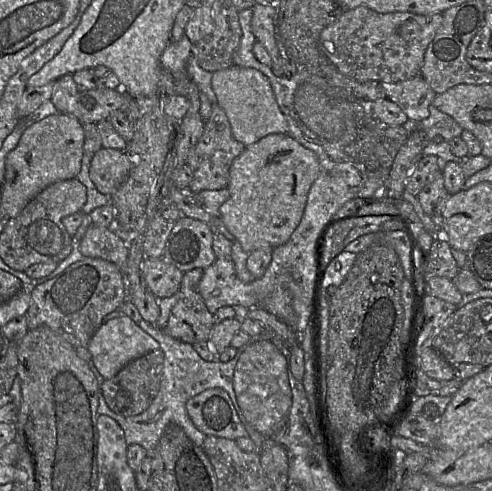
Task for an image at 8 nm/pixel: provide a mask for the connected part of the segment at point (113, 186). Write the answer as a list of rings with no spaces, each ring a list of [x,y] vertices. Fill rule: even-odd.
[[[102,147],[92,155],[89,178],[101,194],[112,196],[131,168],[132,161],[125,150]]]

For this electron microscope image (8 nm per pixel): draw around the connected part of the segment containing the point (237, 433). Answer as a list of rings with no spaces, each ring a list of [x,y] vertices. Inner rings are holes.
[[[209,388],[186,402],[193,424],[205,435],[235,440],[247,436],[228,393],[221,388]]]

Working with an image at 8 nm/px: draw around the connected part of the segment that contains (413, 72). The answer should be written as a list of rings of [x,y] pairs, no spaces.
[[[367,7],[345,9],[340,17],[320,34],[320,46],[329,61],[343,75],[360,82],[402,82],[420,74],[424,54],[442,25],[443,13],[418,15],[409,12],[378,13]]]

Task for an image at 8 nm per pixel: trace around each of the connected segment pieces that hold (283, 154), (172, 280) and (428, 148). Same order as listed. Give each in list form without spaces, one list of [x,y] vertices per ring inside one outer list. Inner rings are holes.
[[[273,133],[246,146],[229,172],[229,198],[220,207],[220,218],[246,252],[259,246],[286,243],[299,225],[308,194],[318,178],[317,154],[289,134]]]
[[[145,258],[143,275],[147,288],[157,299],[175,294],[184,272],[163,258]]]
[[[434,105],[429,106],[429,116],[418,122],[417,129],[425,133],[423,155],[435,155],[442,163],[454,161],[462,164],[466,159],[457,157],[450,149],[450,140],[461,135],[462,127]]]

